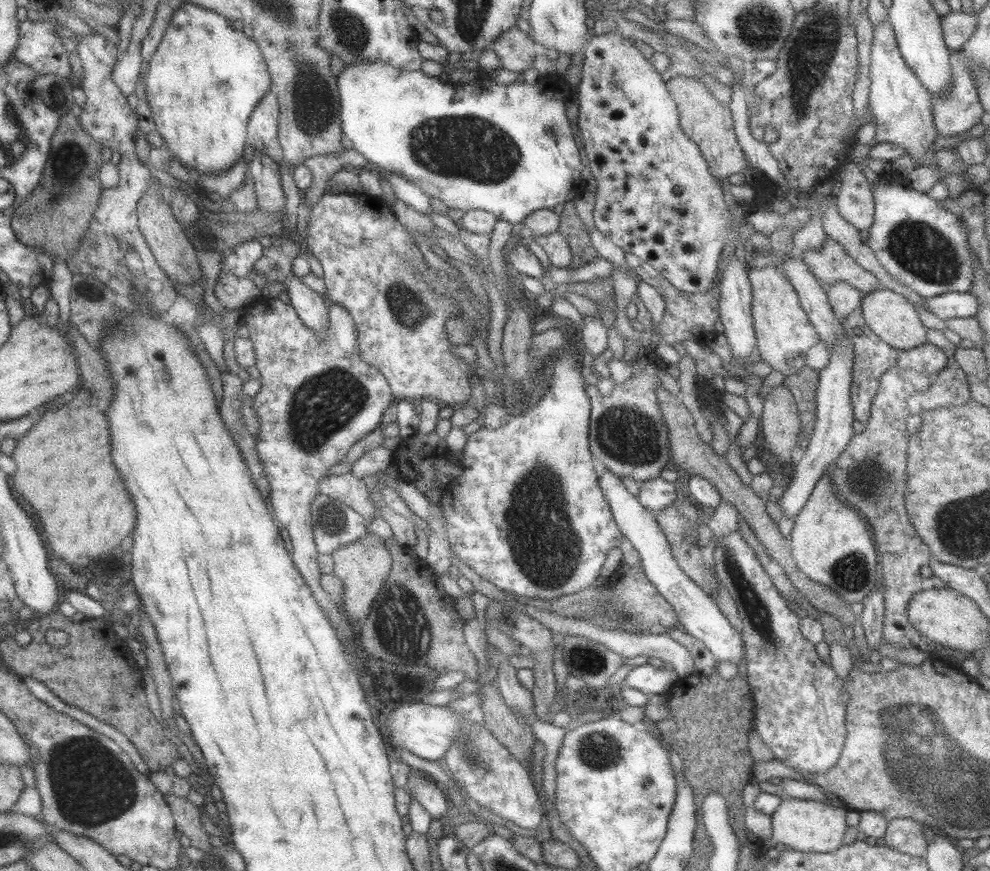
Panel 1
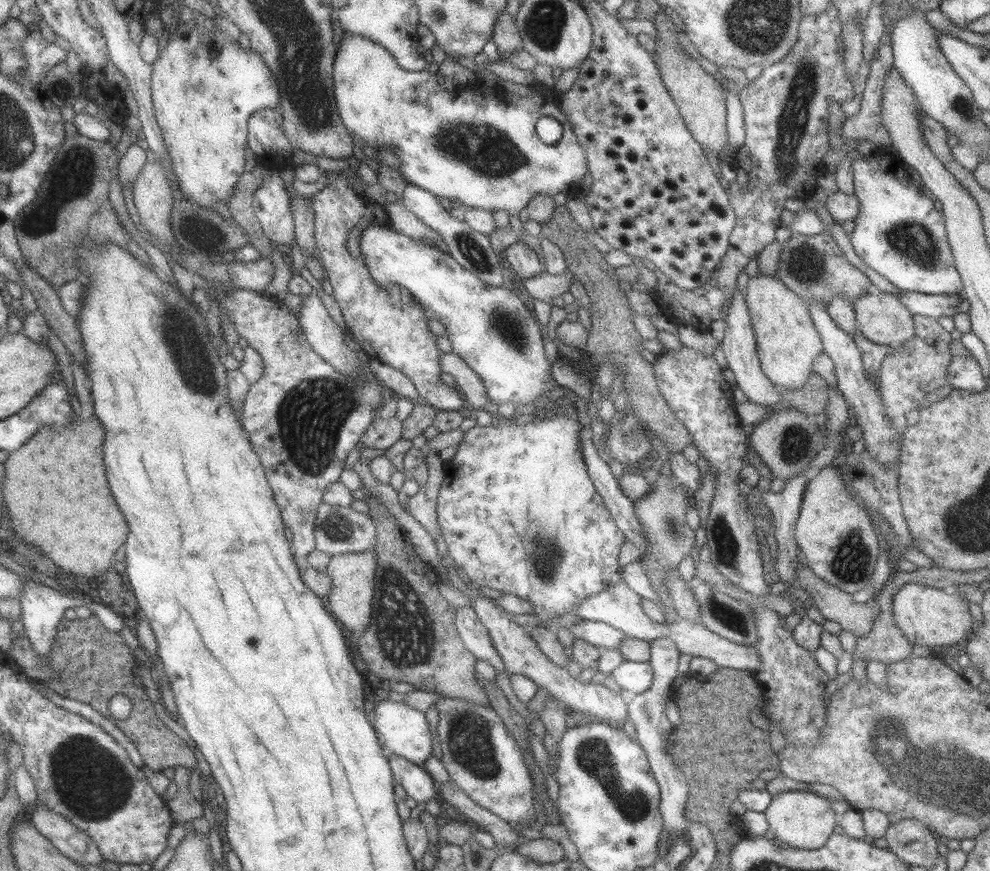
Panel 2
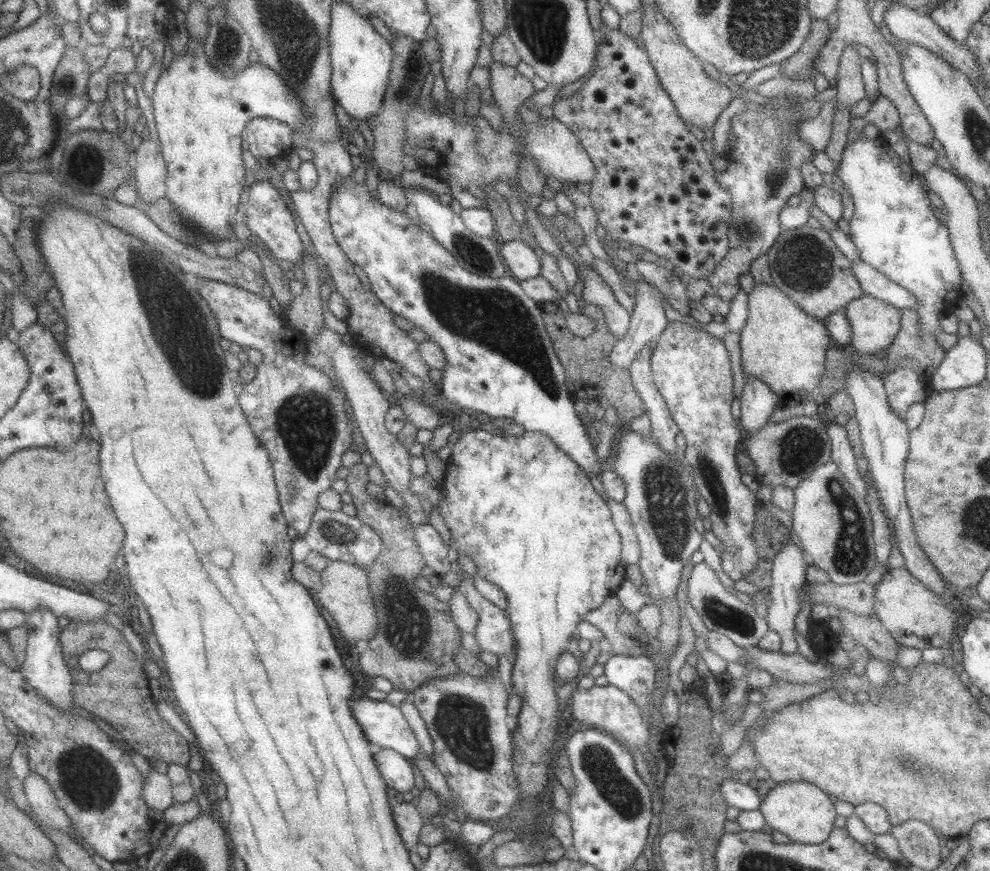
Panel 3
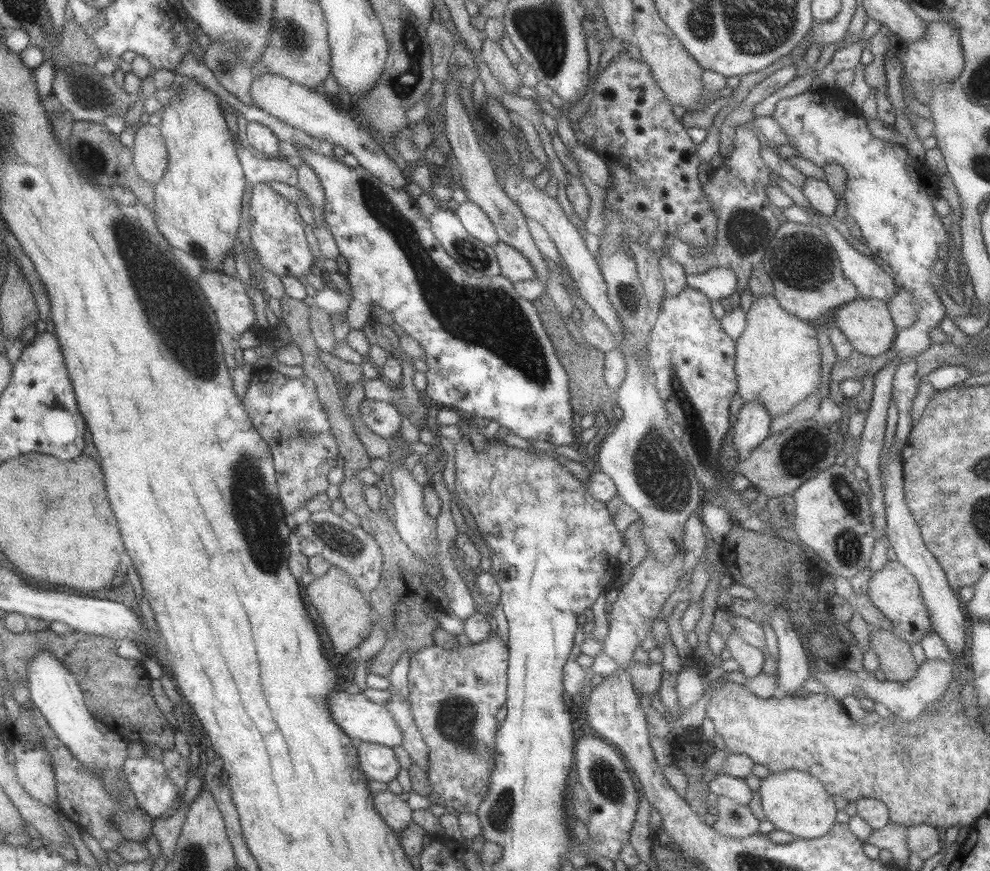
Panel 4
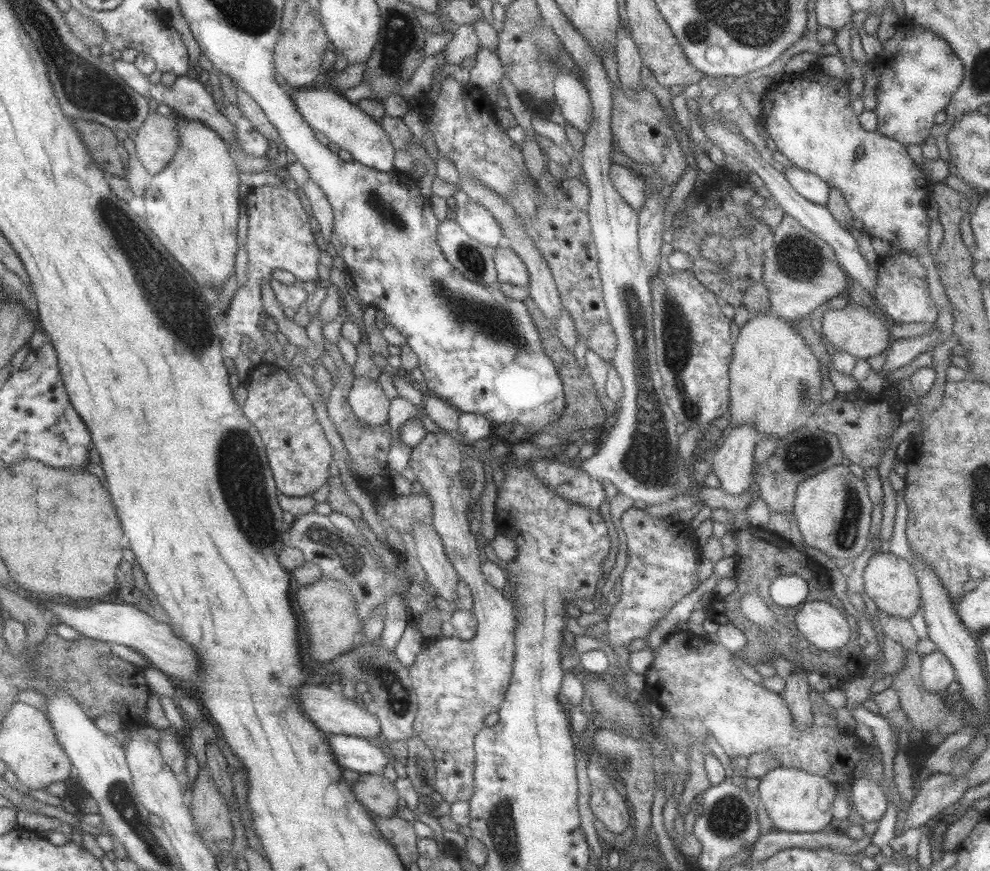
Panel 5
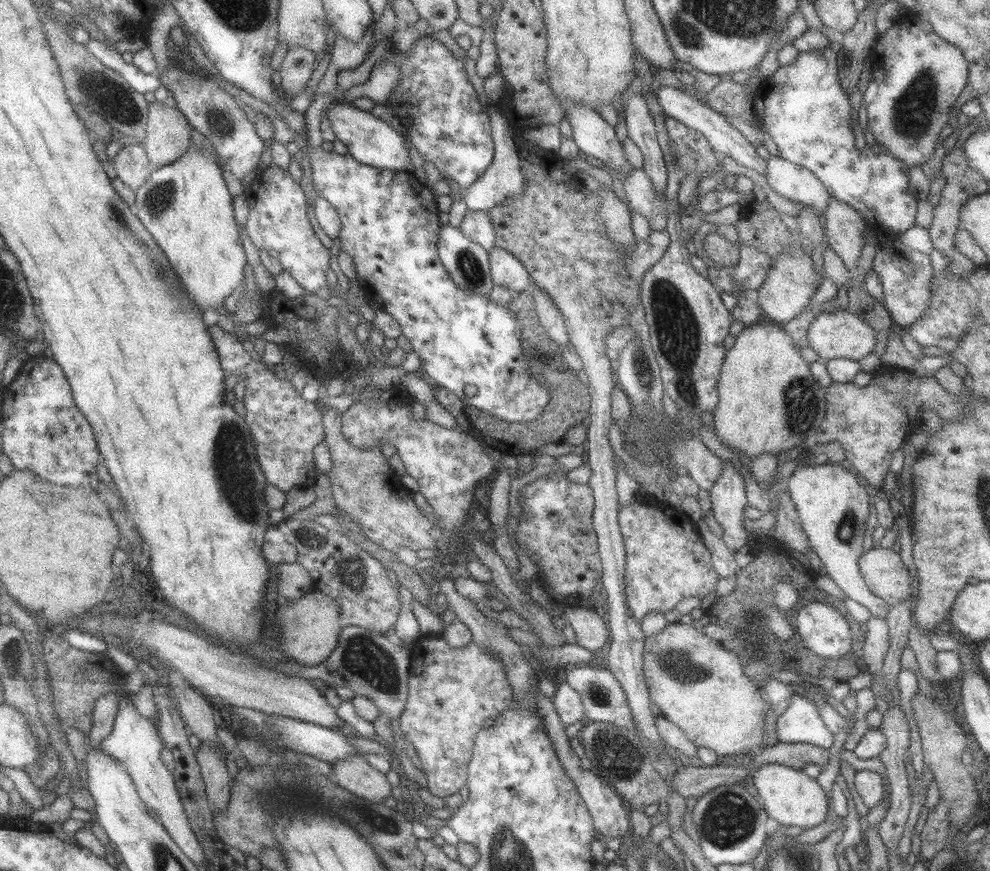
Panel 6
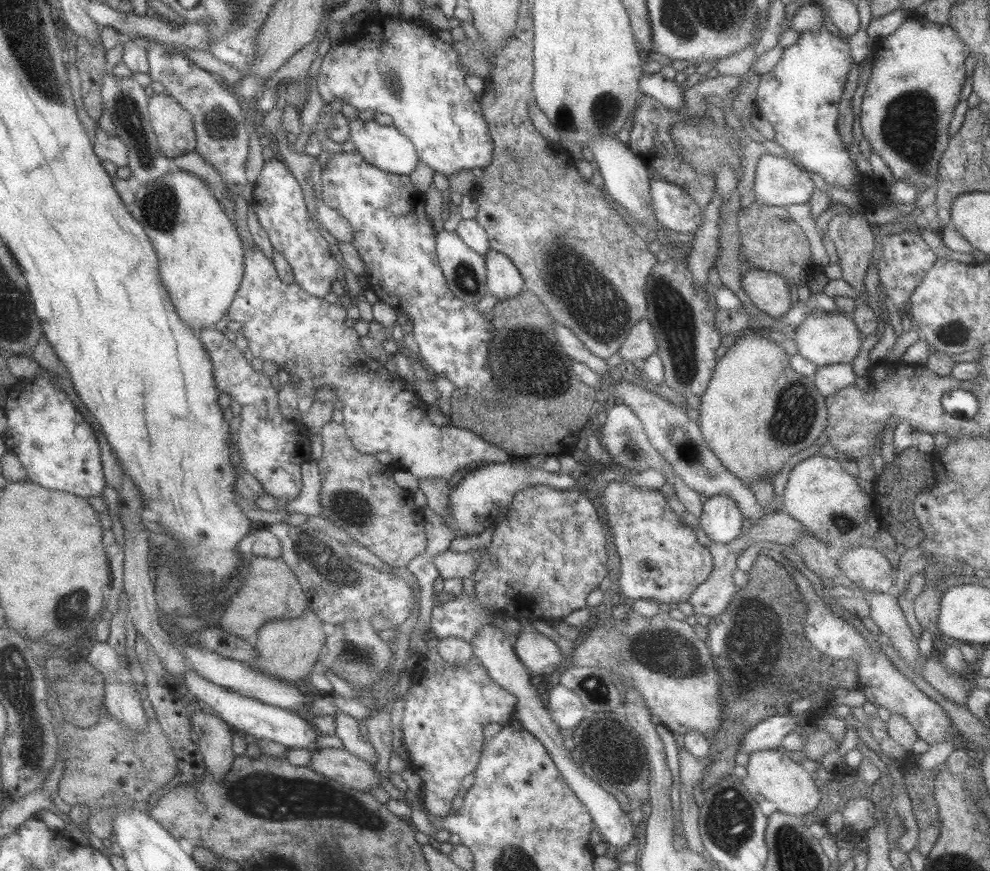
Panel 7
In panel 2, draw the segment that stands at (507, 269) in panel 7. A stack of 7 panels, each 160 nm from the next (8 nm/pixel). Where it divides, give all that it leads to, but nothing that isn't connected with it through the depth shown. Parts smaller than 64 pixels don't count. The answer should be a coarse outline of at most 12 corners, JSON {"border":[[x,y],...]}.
{"border":[[522,242],[503,252],[510,272],[525,279],[543,272],[535,251]]}

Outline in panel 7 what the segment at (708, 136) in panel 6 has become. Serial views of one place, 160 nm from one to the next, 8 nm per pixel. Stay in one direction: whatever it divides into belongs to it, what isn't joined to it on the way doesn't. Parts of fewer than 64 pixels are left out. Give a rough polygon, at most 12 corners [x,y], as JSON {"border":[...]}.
{"border":[[659,72],[643,74],[638,93],[667,110],[683,106],[683,91]]}

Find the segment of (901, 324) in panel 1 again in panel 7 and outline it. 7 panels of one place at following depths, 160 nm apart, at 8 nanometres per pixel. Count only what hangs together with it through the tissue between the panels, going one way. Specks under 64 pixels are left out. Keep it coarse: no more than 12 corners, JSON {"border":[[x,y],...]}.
{"border":[[813,309],[792,340],[818,367],[866,345],[849,314]]}

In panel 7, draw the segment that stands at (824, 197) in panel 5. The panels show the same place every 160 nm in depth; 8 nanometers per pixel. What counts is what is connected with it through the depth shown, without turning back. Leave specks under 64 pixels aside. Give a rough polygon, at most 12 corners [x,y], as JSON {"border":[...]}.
{"border":[[767,152],[754,171],[754,203],[786,208],[807,203],[809,174]]}

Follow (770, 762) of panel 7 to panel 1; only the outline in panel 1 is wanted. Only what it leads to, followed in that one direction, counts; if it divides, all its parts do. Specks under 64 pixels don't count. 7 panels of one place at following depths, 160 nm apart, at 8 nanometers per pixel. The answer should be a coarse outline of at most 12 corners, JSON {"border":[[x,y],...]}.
{"border":[[782,797],[765,848],[837,850],[845,806]]}

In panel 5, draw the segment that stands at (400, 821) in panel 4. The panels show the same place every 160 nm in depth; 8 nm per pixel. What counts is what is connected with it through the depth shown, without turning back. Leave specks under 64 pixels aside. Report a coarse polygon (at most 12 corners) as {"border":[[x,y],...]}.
{"border":[[360,774],[350,789],[367,811],[395,816],[398,794],[383,775]]}

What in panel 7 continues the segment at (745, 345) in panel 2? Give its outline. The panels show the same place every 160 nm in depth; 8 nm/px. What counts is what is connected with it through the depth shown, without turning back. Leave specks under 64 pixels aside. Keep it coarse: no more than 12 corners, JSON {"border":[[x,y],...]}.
{"border":[[726,494],[708,497],[697,518],[702,541],[729,545],[743,519]]}

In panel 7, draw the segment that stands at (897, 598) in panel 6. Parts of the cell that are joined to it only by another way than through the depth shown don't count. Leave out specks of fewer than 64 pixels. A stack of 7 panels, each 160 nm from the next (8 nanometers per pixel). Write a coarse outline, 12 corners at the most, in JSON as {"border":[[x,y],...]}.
{"border":[[870,547],[835,562],[856,588],[882,593],[896,566]]}

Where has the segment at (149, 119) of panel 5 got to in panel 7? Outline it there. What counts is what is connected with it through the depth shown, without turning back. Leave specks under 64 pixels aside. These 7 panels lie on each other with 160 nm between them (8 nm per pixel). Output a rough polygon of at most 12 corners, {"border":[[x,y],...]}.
{"border":[[165,92],[148,116],[168,159],[194,150],[192,117]]}

